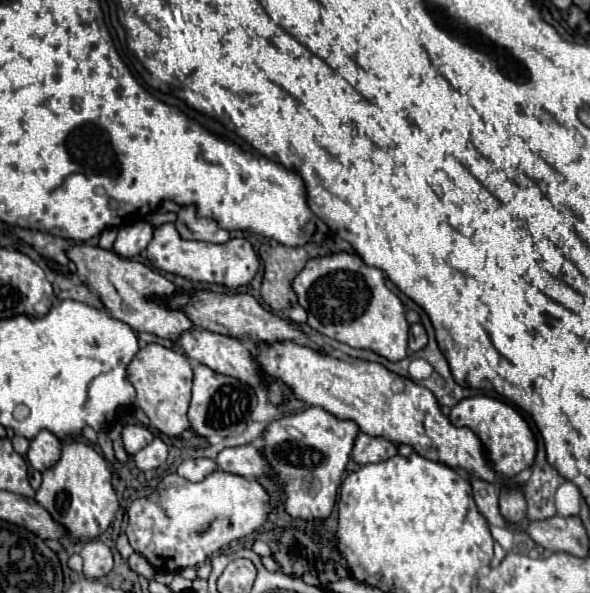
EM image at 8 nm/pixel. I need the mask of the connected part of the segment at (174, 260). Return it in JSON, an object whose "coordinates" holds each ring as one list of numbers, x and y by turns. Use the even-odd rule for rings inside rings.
{"coordinates":[[174,224,156,226,154,238,146,248,148,260,152,266,178,274,190,282,204,282,204,284,220,284,230,290,236,290,240,286,246,286,252,282,260,268,260,260,252,248,252,244,246,238,230,238,224,244,212,244,212,242,200,242,200,240,184,240,180,238]]}

